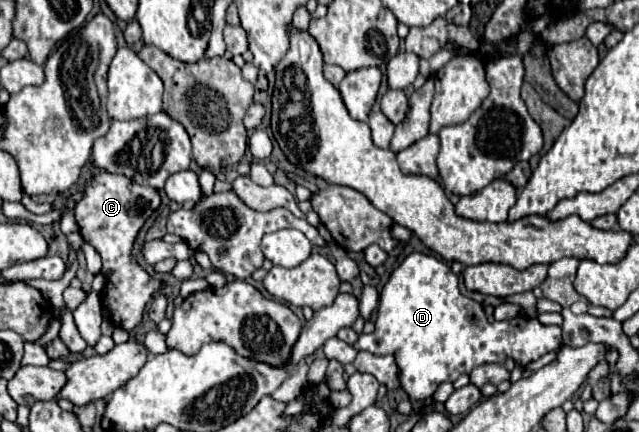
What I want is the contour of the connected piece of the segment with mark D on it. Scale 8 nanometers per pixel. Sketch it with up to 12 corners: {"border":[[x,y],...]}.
{"border":[[411,253],[353,347],[393,355],[411,401],[561,347],[531,317],[489,323],[433,255]]}

